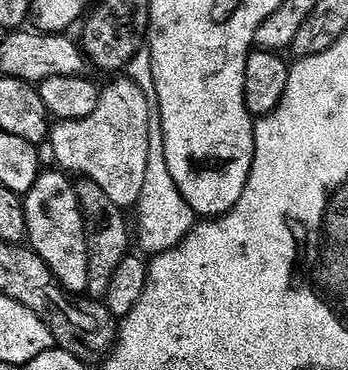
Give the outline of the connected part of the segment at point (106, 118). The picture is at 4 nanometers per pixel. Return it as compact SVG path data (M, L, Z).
M119 77L116 83L104 86L101 91L100 103L89 117L84 119L68 119L54 124L49 136L49 147L55 150L55 159L60 168L68 172L84 171L84 176L95 180L101 185L108 200L116 208L131 207L144 198L146 183L149 178L151 165L151 107L153 111L153 99L146 95L148 93L142 86L128 77Z

